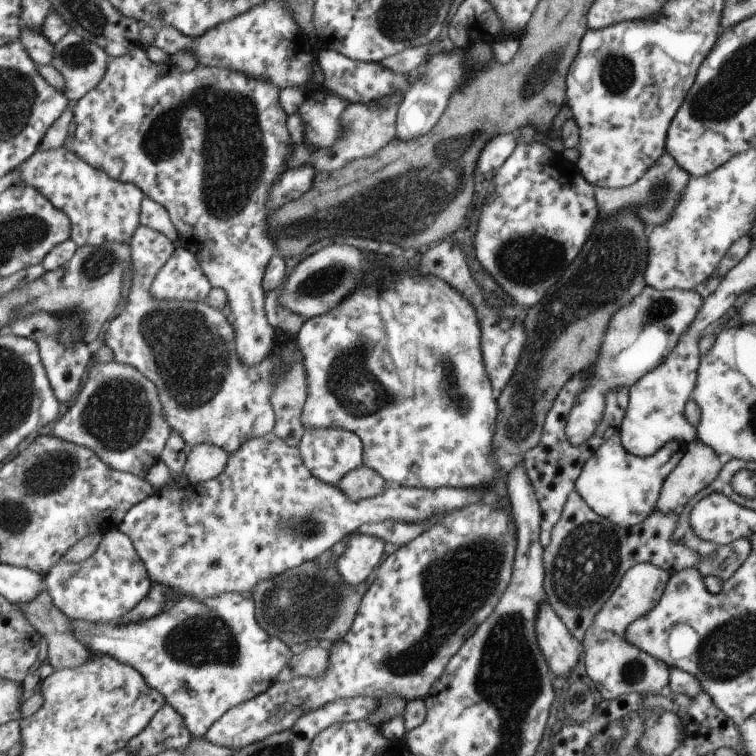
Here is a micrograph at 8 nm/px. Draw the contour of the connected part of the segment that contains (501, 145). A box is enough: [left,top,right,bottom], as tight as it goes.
[476,133,518,174]

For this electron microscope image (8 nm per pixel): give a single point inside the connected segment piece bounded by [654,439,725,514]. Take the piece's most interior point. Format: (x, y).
(699, 467)

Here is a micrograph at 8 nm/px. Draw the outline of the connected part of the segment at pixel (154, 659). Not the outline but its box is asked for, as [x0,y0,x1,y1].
[70,592,294,739]

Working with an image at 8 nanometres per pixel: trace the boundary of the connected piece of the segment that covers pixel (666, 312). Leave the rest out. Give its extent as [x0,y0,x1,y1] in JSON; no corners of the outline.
[564,285,704,448]

